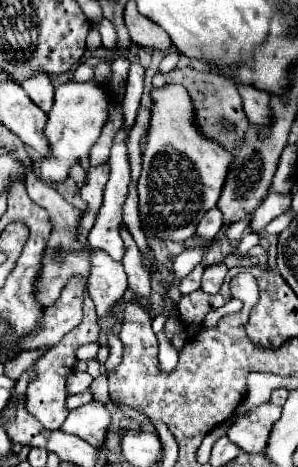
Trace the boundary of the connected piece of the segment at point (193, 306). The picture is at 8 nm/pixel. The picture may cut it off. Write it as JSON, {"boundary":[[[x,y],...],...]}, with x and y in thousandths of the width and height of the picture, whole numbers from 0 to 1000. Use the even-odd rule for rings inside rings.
{"boundary":[[[762,600],[748,608],[742,625],[721,630],[721,634],[715,630],[695,630],[681,621],[654,621],[654,625],[641,625],[641,630],[628,630],[628,634],[607,638],[607,647],[601,647],[607,681],[628,694],[668,694],[701,664],[748,655],[768,638],[775,638],[775,630],[762,621]]]}

